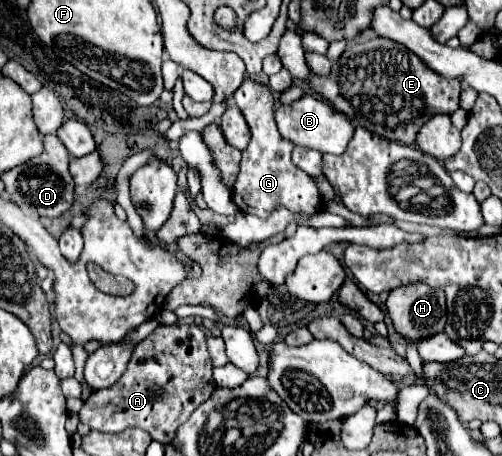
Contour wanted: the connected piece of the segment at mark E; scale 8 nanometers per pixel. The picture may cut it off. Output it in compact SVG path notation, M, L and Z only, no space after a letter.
M371 38L351 44L333 64L329 76L313 76L309 86L343 112L353 126L411 146L429 118L435 114L453 114L459 108L461 82L461 78L439 76L417 54L393 40Z

